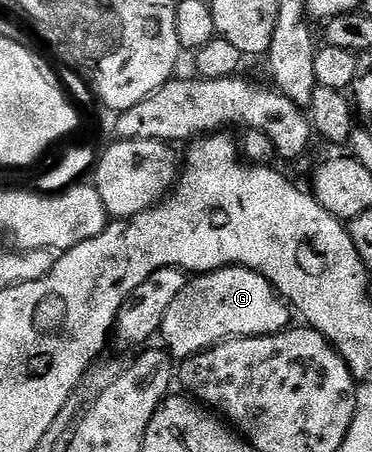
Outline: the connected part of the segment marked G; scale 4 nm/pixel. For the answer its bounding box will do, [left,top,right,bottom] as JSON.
[161,266,293,362]

